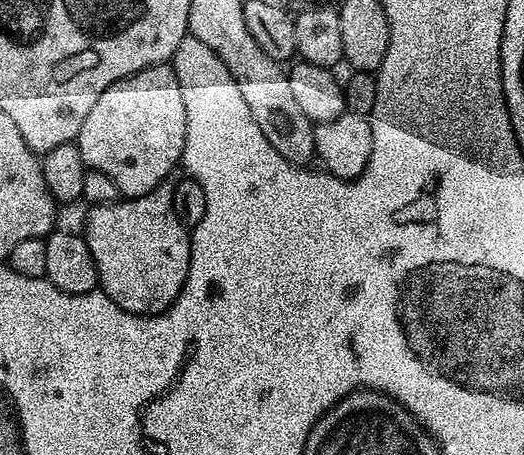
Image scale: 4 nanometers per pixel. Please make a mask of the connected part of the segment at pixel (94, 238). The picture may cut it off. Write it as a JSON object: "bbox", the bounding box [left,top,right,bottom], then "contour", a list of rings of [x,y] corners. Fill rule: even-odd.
{"bbox":[82,181,192,315],"contour":[[[165,181],[137,199],[121,198],[115,203],[92,207],[82,228],[86,245],[96,262],[99,290],[108,295],[114,305],[131,315],[161,315],[167,311],[184,288],[188,276],[192,241],[189,228],[182,226],[178,221],[178,213],[174,213],[172,189],[173,184]]]}

